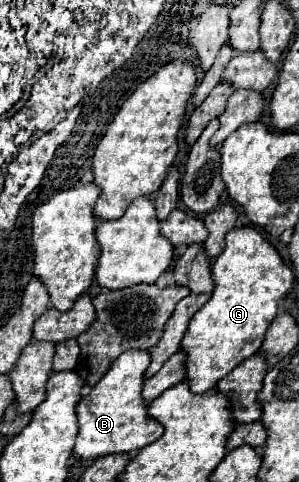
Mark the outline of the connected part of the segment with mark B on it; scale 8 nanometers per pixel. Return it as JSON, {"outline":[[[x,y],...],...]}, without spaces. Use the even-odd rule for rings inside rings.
{"outline":[[[149,351],[121,353],[121,357],[117,357],[117,361],[109,367],[109,373],[105,373],[105,377],[91,387],[91,393],[77,403],[79,431],[73,445],[75,459],[87,461],[117,453],[131,455],[163,435],[161,423],[147,417],[147,407],[141,399],[141,387],[145,381],[143,373],[149,367],[149,361]]]}

